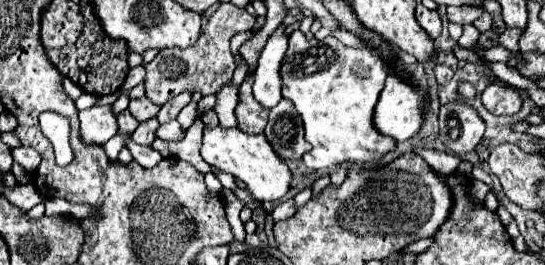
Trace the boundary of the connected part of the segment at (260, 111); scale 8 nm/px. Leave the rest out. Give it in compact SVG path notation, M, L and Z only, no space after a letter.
M250 72L244 78L244 82L240 84L240 100L236 106L236 120L238 120L240 130L244 130L248 134L262 134L266 120L268 120L268 110L254 98L252 84L254 84L254 72Z

